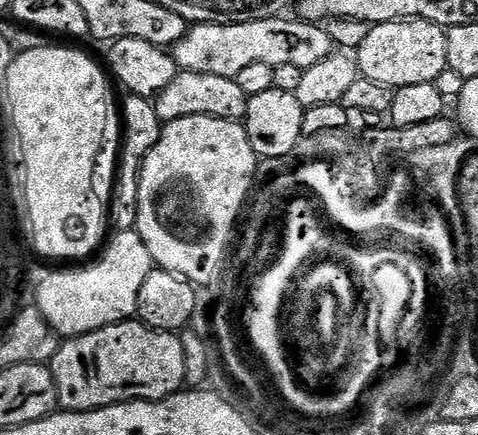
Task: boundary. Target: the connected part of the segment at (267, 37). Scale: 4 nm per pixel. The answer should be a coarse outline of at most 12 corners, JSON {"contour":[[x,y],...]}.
{"contour":[[288,16],[201,22],[170,47],[177,71],[234,78],[310,68],[327,29]]}

